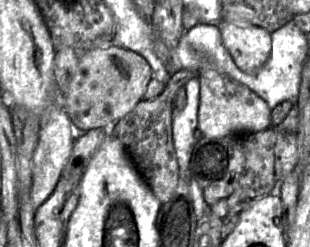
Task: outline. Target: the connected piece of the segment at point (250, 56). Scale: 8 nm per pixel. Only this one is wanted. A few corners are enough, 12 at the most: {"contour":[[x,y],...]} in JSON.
{"contour":[[244,23],[216,24],[240,70],[267,62],[271,32]]}

